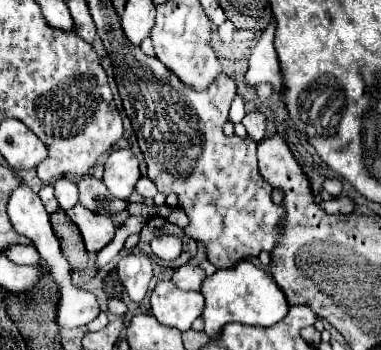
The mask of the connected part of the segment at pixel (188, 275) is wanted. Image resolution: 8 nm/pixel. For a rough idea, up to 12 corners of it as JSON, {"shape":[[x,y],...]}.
{"shape":[[187,262],[171,282],[181,290],[199,290],[205,272]]}

